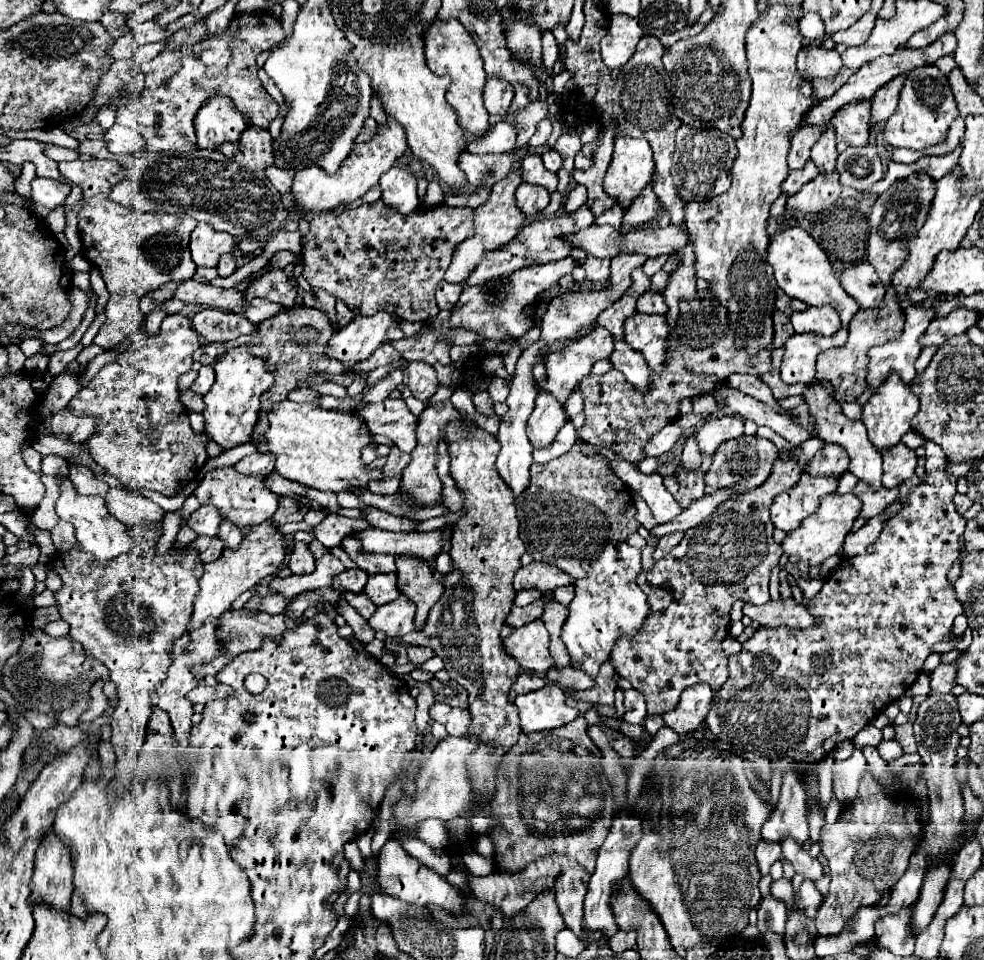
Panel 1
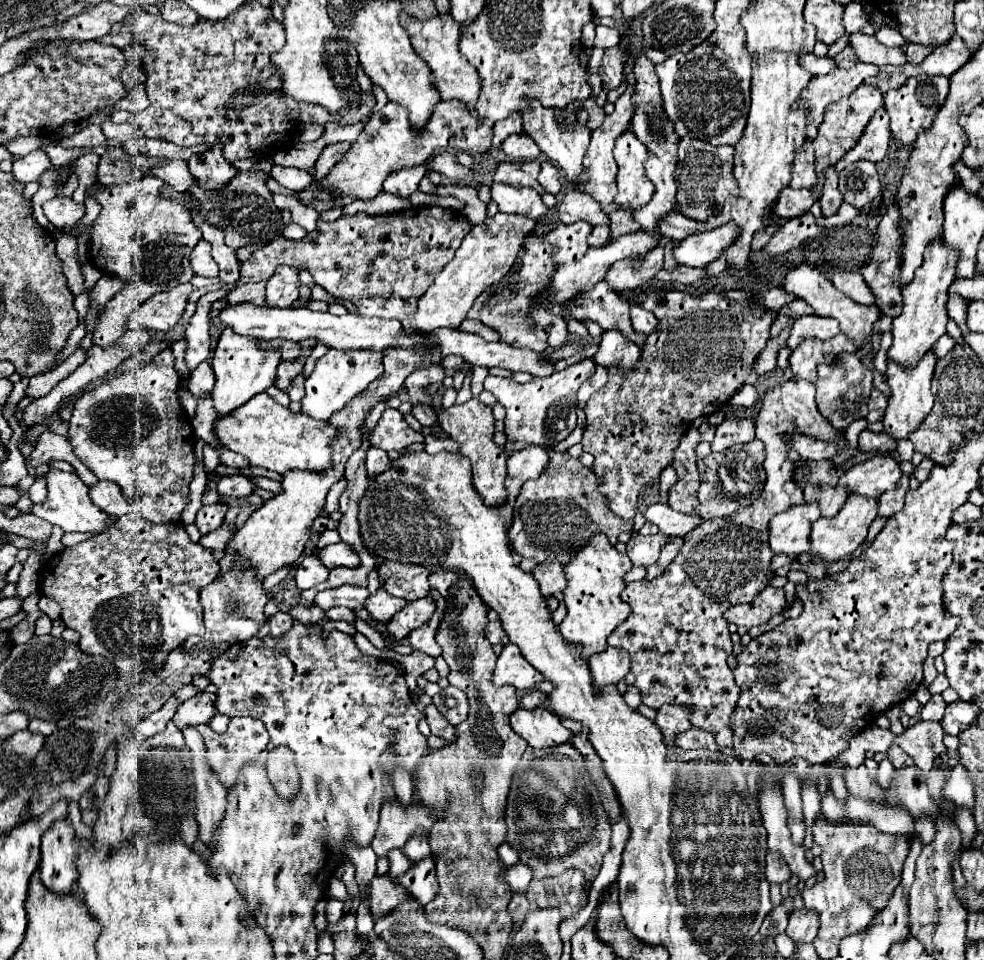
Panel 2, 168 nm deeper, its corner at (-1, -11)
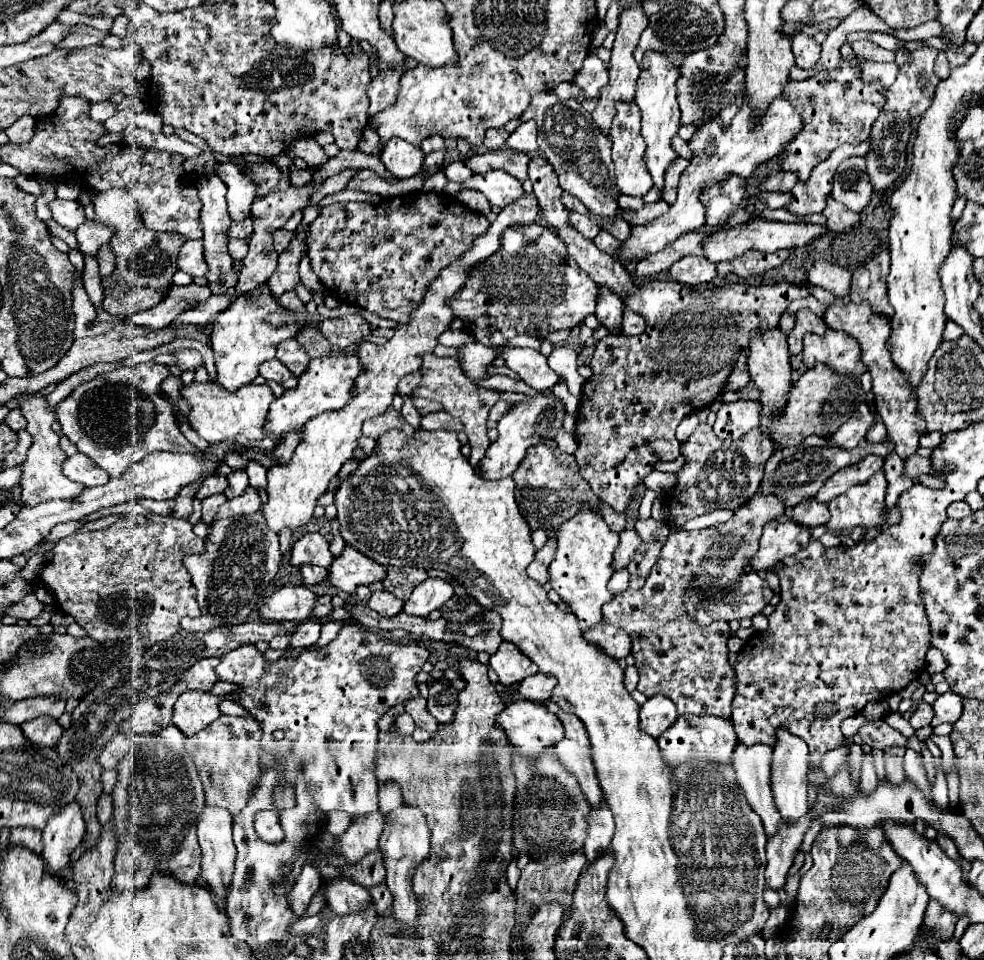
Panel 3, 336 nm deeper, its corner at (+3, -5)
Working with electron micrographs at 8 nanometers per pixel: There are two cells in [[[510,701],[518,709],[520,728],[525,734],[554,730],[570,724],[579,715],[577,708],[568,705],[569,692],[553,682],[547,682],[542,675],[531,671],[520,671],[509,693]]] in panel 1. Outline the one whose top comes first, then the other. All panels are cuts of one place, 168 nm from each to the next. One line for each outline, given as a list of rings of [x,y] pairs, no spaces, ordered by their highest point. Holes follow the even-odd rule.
[[[520,671],[517,680],[509,693],[510,701],[515,700],[517,696],[537,691],[546,686],[547,679],[542,675],[537,675],[531,671]]]
[[[547,682],[544,688],[539,688],[537,691],[517,696],[515,700],[512,700],[512,703],[518,709],[522,732],[531,734],[554,730],[554,728],[559,728],[560,726],[564,726],[564,724],[570,724],[571,721],[576,720],[579,710],[568,705],[568,697],[569,692],[553,682]]]

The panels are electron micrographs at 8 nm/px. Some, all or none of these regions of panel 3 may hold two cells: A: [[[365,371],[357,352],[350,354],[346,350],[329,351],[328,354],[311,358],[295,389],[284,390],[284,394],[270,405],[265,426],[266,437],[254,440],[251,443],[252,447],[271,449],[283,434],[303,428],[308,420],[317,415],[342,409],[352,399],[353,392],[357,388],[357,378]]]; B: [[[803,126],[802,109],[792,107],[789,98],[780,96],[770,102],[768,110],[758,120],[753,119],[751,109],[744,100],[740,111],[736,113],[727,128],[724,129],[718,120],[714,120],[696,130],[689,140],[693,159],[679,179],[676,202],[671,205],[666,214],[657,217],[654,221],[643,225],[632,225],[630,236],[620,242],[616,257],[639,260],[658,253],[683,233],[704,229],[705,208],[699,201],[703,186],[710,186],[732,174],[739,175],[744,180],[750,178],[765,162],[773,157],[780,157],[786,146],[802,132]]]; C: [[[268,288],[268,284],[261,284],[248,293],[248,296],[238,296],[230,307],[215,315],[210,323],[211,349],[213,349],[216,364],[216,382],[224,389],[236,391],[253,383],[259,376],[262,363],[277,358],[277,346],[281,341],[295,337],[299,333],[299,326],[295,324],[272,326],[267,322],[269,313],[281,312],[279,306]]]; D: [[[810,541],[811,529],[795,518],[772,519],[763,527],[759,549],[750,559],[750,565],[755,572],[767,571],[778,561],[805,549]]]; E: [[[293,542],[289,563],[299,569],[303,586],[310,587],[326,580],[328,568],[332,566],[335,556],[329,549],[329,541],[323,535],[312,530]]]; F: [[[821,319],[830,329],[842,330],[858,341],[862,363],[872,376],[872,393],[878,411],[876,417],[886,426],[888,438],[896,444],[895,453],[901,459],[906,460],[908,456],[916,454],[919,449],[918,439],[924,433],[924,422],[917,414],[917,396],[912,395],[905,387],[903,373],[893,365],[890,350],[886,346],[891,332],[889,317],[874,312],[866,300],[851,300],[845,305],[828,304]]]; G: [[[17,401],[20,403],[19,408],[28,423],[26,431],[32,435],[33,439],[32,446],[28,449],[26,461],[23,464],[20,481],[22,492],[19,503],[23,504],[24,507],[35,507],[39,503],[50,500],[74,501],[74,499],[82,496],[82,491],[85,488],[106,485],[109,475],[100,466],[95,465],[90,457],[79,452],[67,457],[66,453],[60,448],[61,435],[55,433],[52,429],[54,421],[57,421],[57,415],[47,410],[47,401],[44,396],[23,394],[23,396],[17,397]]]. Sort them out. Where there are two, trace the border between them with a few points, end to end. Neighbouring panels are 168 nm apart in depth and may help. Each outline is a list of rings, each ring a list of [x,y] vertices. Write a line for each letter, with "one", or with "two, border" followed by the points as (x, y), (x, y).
A: one
B: one
C: one
D: one
E: two, border (297, 568), (304, 563), (310, 563), (323, 566), (327, 570)
F: one
G: two, border (67, 457), (61, 465), (61, 470), (70, 479), (80, 483), (84, 488)

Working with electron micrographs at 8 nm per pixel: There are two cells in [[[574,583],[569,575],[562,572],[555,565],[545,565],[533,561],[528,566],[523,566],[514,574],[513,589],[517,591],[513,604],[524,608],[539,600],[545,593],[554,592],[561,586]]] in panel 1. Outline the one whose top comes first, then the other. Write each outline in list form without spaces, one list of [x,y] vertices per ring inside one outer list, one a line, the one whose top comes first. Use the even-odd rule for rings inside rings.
[[[533,561],[528,566],[523,566],[514,574],[513,589],[520,590],[539,590],[541,594],[554,592],[561,586],[574,583],[569,575],[562,572],[555,565],[545,565]]]
[[[520,590],[517,594],[515,594],[516,597],[513,604],[524,608],[534,602],[534,600],[539,600],[539,598],[543,595],[544,594],[541,594],[539,590]]]

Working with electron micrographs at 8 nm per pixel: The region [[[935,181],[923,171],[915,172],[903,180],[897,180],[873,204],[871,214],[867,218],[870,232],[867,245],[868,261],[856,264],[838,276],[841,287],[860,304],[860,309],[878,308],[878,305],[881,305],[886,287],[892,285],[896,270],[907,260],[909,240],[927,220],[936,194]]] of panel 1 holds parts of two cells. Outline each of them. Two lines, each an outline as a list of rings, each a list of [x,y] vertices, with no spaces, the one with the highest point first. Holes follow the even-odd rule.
[[[923,171],[915,172],[903,180],[897,180],[891,188],[877,198],[872,206],[871,214],[867,218],[870,232],[867,257],[885,287],[892,285],[896,270],[901,268],[909,255],[909,240],[927,220],[933,197],[936,194],[935,181]]]
[[[869,261],[854,265],[838,276],[841,287],[860,304],[860,309],[878,308],[885,297],[885,285]]]

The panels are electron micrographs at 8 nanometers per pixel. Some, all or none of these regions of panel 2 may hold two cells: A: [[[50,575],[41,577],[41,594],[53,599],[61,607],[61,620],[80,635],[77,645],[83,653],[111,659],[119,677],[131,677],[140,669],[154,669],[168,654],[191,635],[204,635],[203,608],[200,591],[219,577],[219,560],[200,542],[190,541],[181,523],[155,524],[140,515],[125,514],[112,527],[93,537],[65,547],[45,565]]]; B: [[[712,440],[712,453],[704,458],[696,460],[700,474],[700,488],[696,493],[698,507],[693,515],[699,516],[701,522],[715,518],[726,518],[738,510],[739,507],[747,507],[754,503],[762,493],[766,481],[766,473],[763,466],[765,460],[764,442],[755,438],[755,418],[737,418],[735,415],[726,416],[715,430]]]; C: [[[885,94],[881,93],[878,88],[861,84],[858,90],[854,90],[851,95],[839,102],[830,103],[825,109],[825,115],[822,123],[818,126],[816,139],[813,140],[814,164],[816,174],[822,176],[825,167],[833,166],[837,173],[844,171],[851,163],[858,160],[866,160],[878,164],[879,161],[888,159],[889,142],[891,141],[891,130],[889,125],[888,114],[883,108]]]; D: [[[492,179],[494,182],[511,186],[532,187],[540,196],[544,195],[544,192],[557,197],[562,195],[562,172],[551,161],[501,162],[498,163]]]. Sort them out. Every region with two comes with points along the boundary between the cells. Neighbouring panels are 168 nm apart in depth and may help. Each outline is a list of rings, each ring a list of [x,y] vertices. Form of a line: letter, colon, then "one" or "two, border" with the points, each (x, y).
A: one
B: two, border (754, 439), (743, 445), (732, 445), (727, 449), (712, 452)
C: two, border (882, 108), (875, 112), (854, 145), (833, 166)
D: two, border (541, 163), (537, 174), (537, 182), (544, 191)

